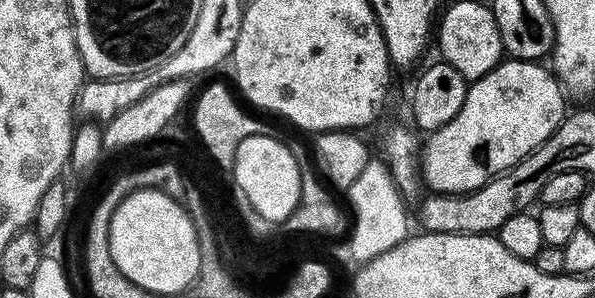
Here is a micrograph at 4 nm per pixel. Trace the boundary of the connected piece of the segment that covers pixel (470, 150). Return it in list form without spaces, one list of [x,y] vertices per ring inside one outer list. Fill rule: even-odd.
[[[507,58],[492,68],[487,75],[479,80],[470,83],[467,92],[467,98],[464,99],[463,108],[459,110],[459,114],[455,114],[455,118],[451,118],[451,122],[447,122],[445,126],[439,126],[439,130],[428,133],[424,137],[423,143],[419,148],[419,176],[430,184],[432,191],[437,194],[460,194],[462,192],[474,192],[477,188],[481,188],[497,176],[501,172],[506,172],[509,168],[514,168],[520,160],[527,158],[535,151],[543,142],[547,142],[547,138],[551,138],[551,134],[558,128],[562,120],[567,115],[567,107],[565,108],[565,96],[563,86],[557,79],[556,75],[542,63],[536,61],[515,60]]]

